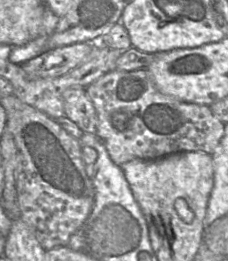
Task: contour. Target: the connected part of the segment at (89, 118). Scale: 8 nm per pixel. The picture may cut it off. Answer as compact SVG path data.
M70 88L63 93L64 113L85 134L95 134L96 110L86 94L85 88Z

